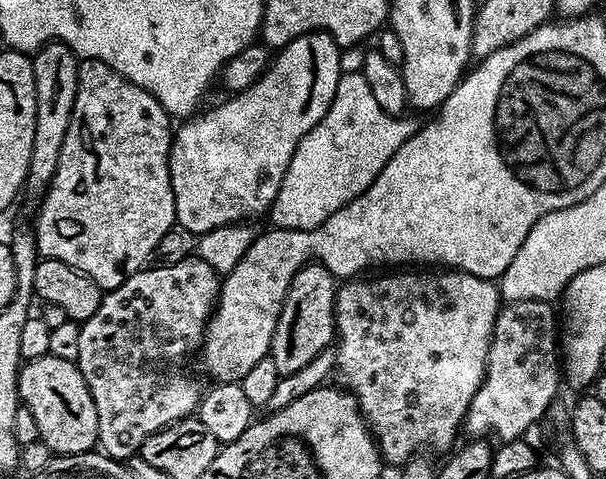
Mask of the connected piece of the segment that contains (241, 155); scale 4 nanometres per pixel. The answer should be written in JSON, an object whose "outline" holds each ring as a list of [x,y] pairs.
{"outline":[[[325,32],[301,34],[301,36],[293,38],[287,46],[283,46],[281,50],[273,55],[272,61],[266,66],[259,78],[246,90],[231,93],[228,96],[230,98],[224,99],[219,106],[214,106],[211,110],[206,111],[203,109],[201,112],[185,119],[179,125],[182,127],[179,130],[177,127],[173,131],[170,143],[170,183],[174,193],[174,216],[177,225],[179,227],[183,226],[188,233],[194,234],[193,236],[201,236],[221,226],[233,226],[243,220],[250,220],[246,218],[254,218],[257,214],[265,215],[269,211],[271,204],[276,200],[276,192],[280,188],[284,172],[292,160],[294,150],[300,144],[302,137],[308,132],[312,132],[312,128],[316,124],[320,124],[320,120],[328,112],[328,108],[336,96],[336,84],[342,79],[342,76],[340,48],[334,42],[334,37]]]}

